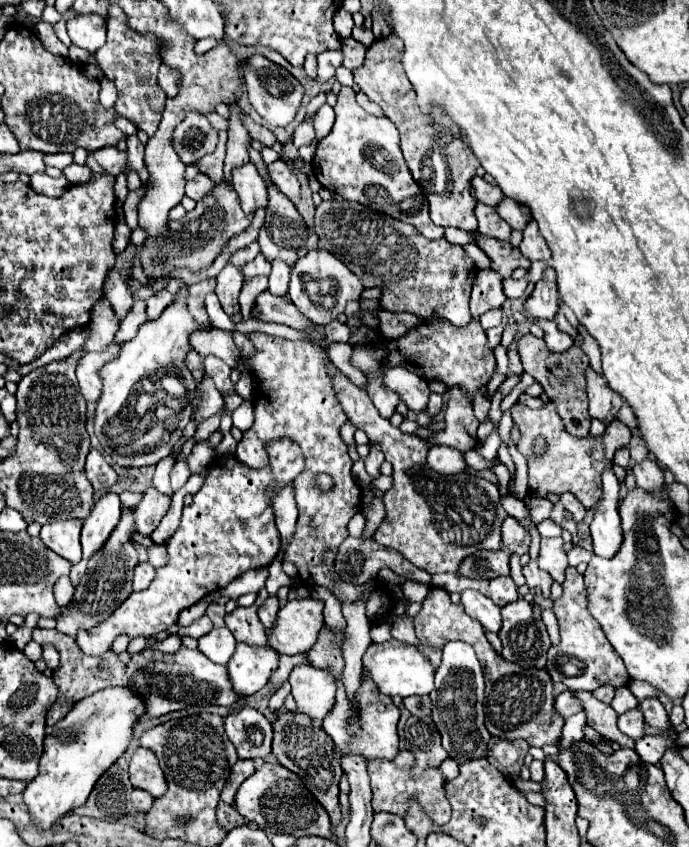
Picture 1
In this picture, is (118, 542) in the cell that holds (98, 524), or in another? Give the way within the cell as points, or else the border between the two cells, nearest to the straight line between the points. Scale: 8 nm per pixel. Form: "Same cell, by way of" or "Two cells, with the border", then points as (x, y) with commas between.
Two cells, with the border (80, 581), (87, 572), (88, 560), (97, 551), (100, 551), (100, 548), (103, 548), (111, 533), (115, 531), (116, 526), (119, 524), (123, 507)

